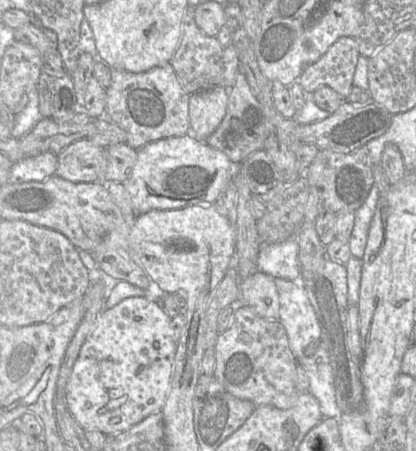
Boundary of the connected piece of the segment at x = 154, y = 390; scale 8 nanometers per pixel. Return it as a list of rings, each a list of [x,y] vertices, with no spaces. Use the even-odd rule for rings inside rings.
[[[145,296],[129,297],[103,311],[83,343],[66,386],[68,410],[85,430],[121,433],[147,416],[162,412],[170,392],[177,341],[164,308]]]

